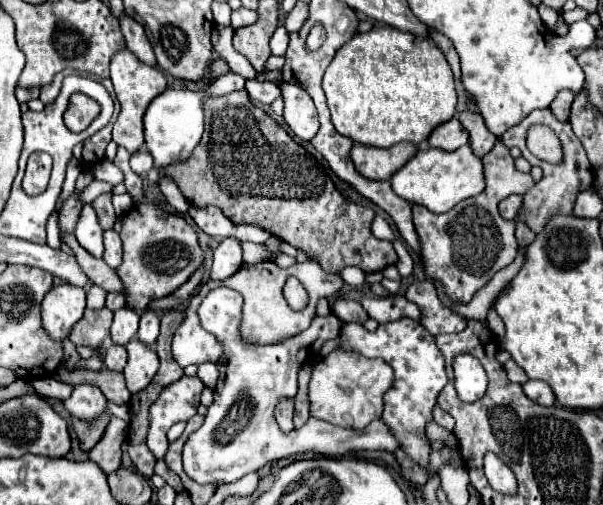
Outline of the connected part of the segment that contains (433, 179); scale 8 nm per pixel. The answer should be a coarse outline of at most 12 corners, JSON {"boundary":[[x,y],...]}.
{"boundary":[[469,144],[423,148],[391,176],[395,194],[431,212],[485,190]]}

